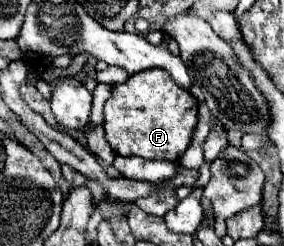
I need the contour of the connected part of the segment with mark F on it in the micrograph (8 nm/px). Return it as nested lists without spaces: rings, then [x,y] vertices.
[[[152,68],[150,72],[134,74],[124,84],[114,86],[112,96],[104,104],[106,140],[112,146],[112,150],[120,156],[140,156],[146,160],[176,162],[184,154],[184,150],[190,146],[196,122],[198,122],[196,98],[190,92],[186,92],[184,88],[178,88],[178,84],[174,84],[174,80],[170,80],[170,74],[158,72],[158,68]]]

